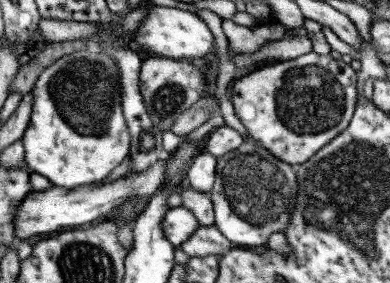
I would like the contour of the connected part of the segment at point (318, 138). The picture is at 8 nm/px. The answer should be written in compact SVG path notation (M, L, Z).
M312 51L273 66L253 69L245 77L237 80L229 96L235 107L235 114L247 128L248 137L258 142L281 161L301 164L326 147L351 122L356 111L358 75L351 65L330 55L319 55Z

